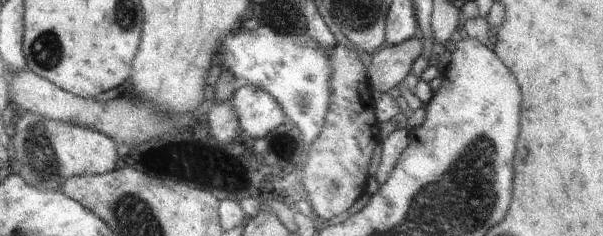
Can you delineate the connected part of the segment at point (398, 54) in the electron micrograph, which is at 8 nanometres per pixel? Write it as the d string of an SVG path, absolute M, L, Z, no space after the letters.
M415 35L398 44L383 45L376 51L369 66L365 67L372 92L386 92L400 84L409 75L421 49L422 37Z

